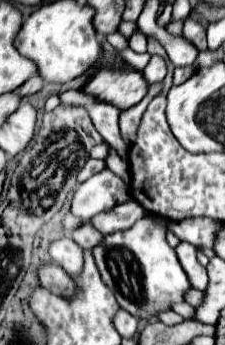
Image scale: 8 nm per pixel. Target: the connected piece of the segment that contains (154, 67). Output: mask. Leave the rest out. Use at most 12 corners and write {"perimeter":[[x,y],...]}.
{"perimeter":[[151,56],[143,70],[145,80],[159,82],[167,74],[167,62]]}

